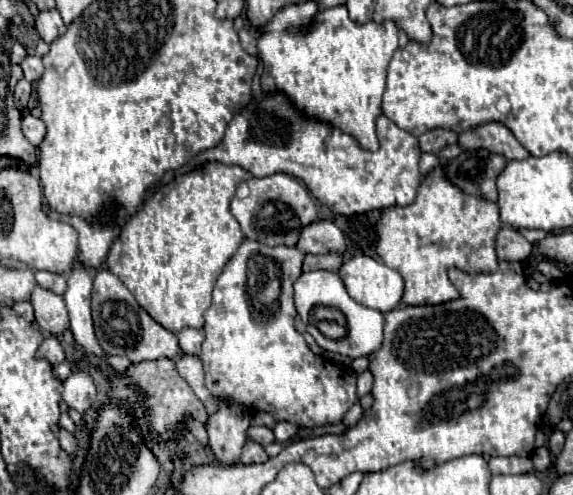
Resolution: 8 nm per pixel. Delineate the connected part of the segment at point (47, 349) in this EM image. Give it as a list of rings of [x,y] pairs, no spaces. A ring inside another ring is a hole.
[[[48,335],[44,339],[44,343],[40,345],[40,357],[48,359],[52,365],[58,365],[66,359],[66,353],[64,353],[64,345],[62,341],[56,337],[56,335]]]

